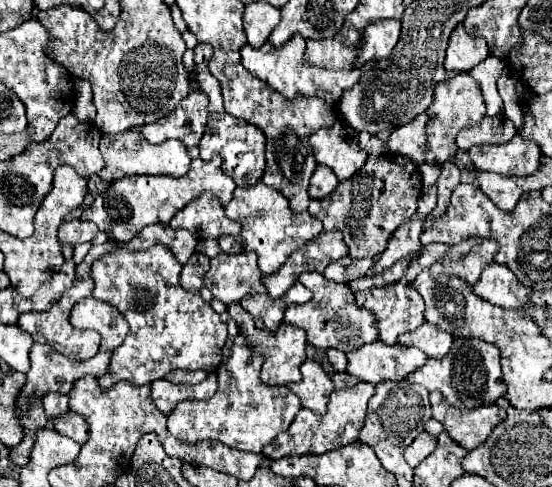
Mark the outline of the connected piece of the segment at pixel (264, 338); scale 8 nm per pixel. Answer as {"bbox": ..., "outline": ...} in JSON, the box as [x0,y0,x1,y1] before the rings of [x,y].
{"bbox":[235,305,307,385],"outline":[[[235,305],[235,321],[239,323],[239,327],[245,333],[245,337],[255,345],[255,351],[263,353],[263,357],[265,357],[263,369],[261,369],[261,381],[263,383],[267,383],[267,385],[289,385],[289,383],[301,381],[299,367],[307,359],[307,355],[305,355],[307,337],[305,337],[305,331],[301,327],[283,323],[275,333],[269,333],[265,329],[259,331],[255,327],[255,323],[253,323],[253,317],[247,311],[243,311],[241,305]]]}

